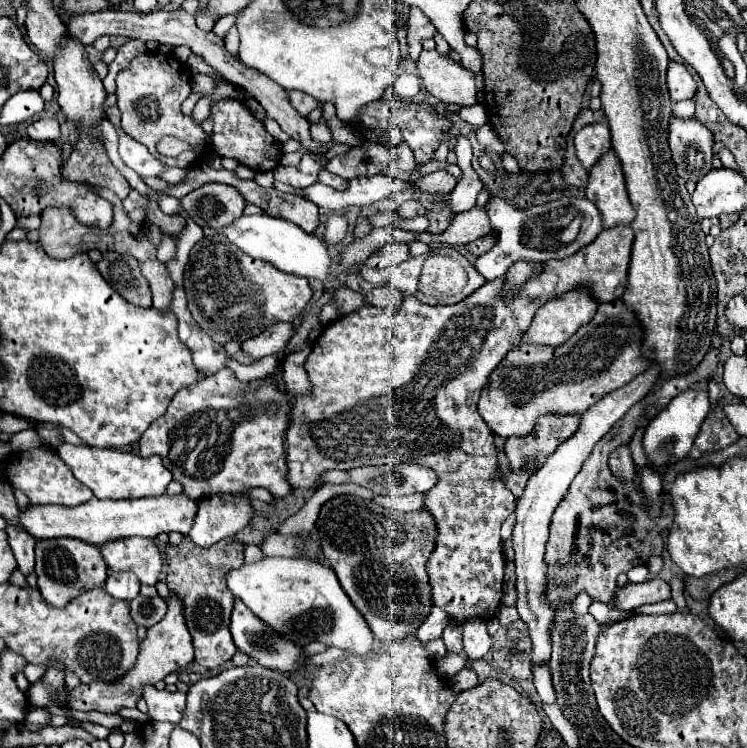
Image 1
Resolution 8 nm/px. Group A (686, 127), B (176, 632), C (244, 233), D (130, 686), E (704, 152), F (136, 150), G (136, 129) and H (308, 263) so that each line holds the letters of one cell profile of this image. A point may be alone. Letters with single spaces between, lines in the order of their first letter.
A E
B D
C H
F
G

